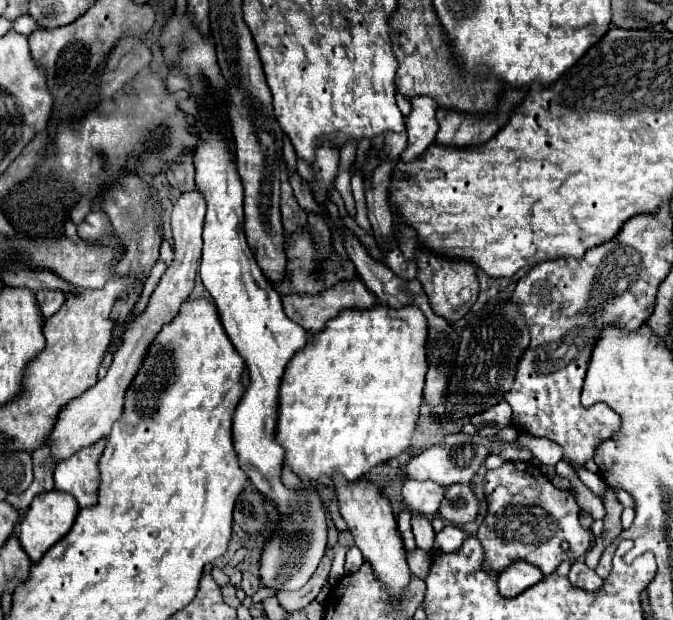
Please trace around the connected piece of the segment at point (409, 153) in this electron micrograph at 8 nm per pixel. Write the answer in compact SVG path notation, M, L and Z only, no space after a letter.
M415 96L415 100L411 100L411 114L407 116L409 144L401 154L401 160L413 160L433 144L439 130L435 110L437 102L429 96Z

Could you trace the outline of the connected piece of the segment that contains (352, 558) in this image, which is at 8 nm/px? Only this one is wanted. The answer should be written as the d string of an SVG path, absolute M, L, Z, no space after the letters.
M351 546L351 548L347 550L345 570L347 570L347 572L355 572L361 564L363 564L363 554L361 554L361 550L359 550L357 546Z

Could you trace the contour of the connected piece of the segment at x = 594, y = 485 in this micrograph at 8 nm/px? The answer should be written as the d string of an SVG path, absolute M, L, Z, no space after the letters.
M573 466L573 468L575 468L575 472L577 472L577 476L579 476L579 480L581 480L587 488L591 488L597 496L601 496L601 494L603 494L605 484L603 484L603 480L601 480L597 474L589 472L585 466Z

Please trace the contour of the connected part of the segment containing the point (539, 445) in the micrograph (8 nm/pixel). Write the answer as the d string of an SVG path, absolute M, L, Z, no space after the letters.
M527 436L525 446L533 452L533 456L539 460L541 466L555 466L559 461L565 460L563 448L549 440L549 438L537 438L537 436Z

